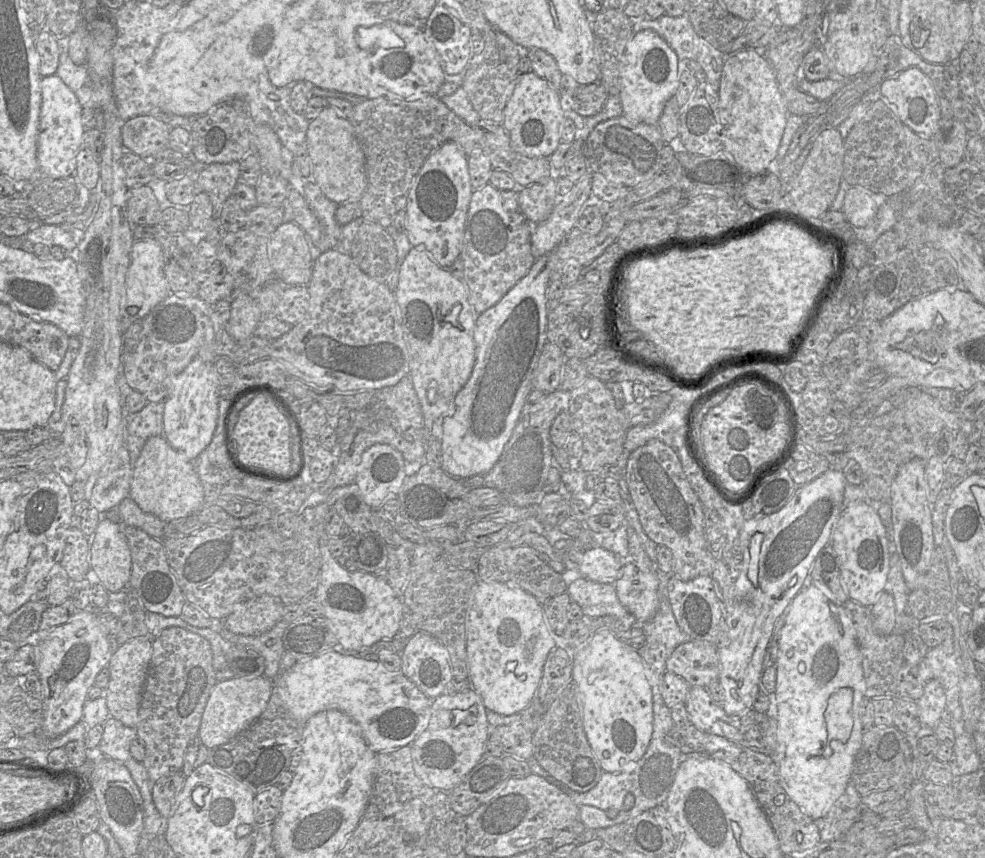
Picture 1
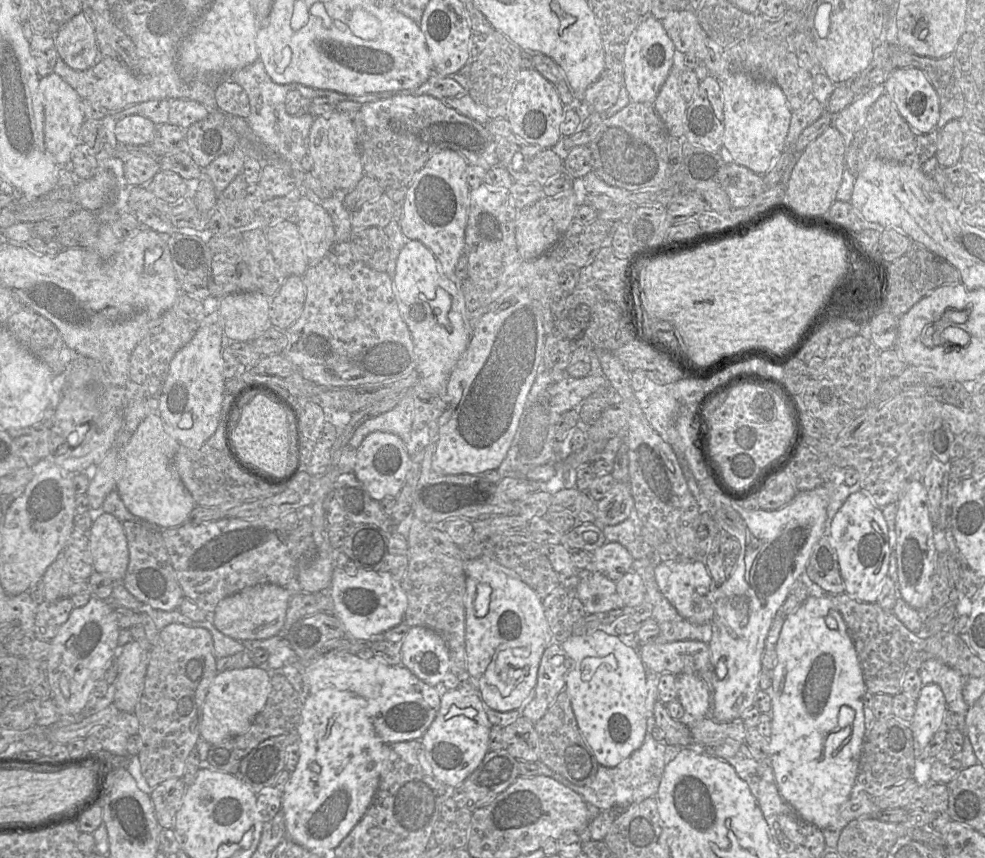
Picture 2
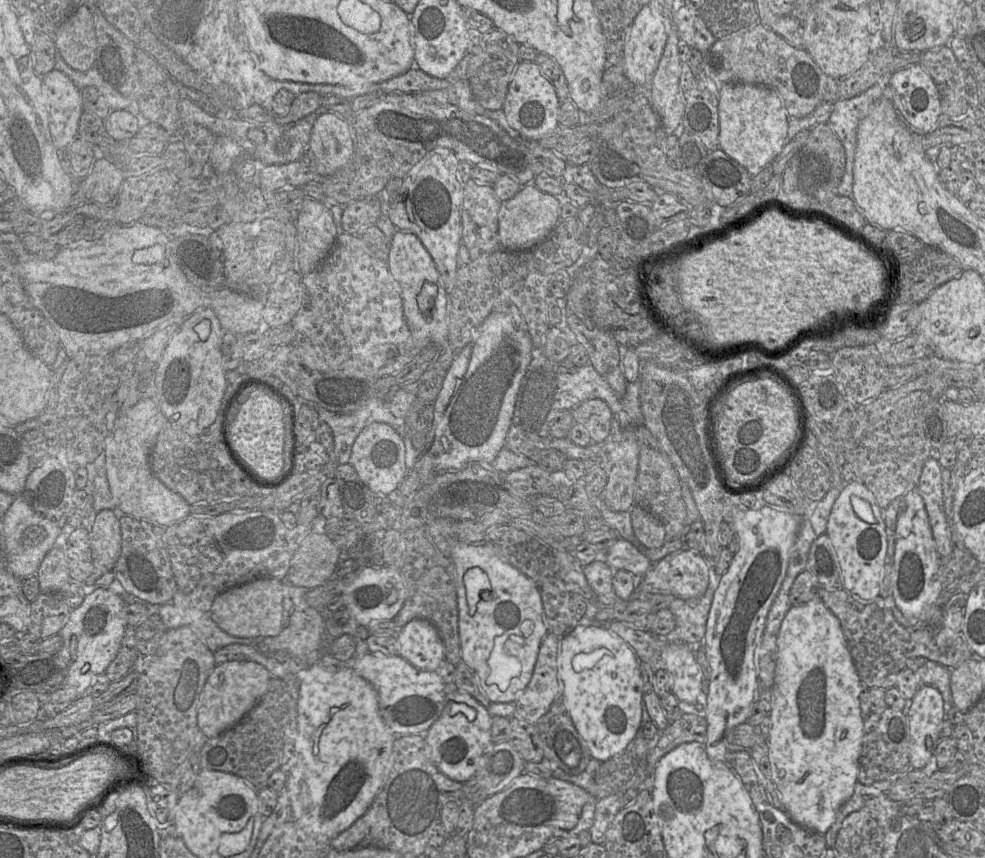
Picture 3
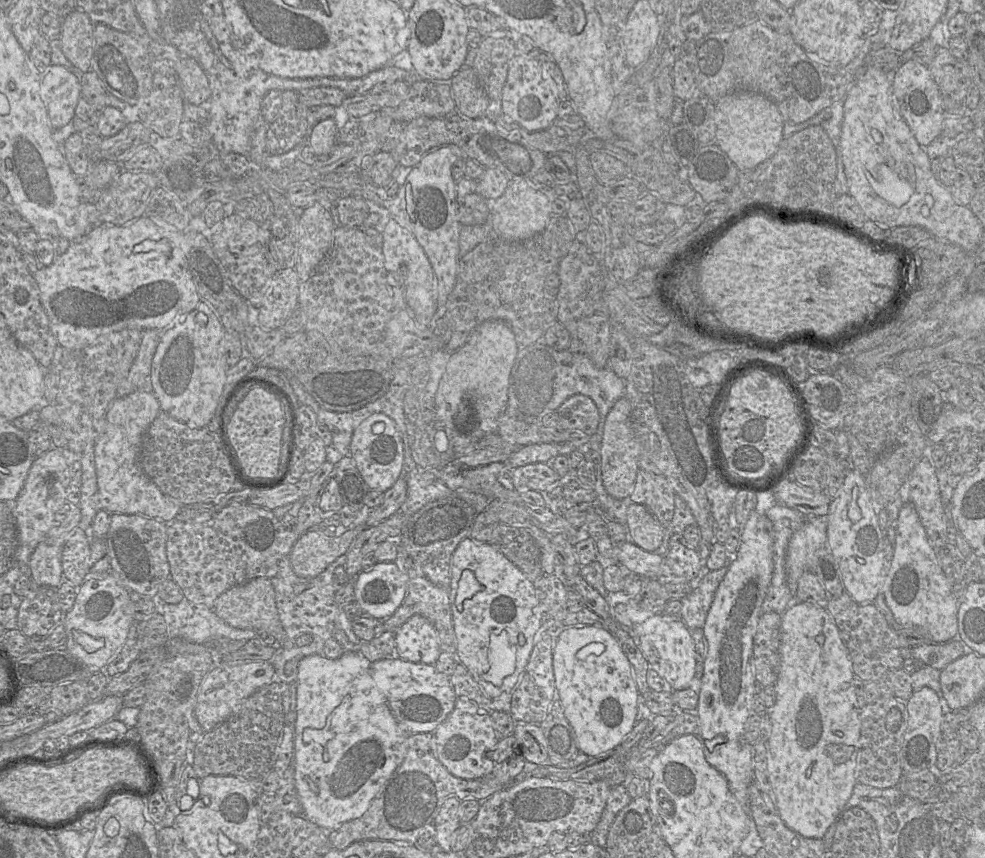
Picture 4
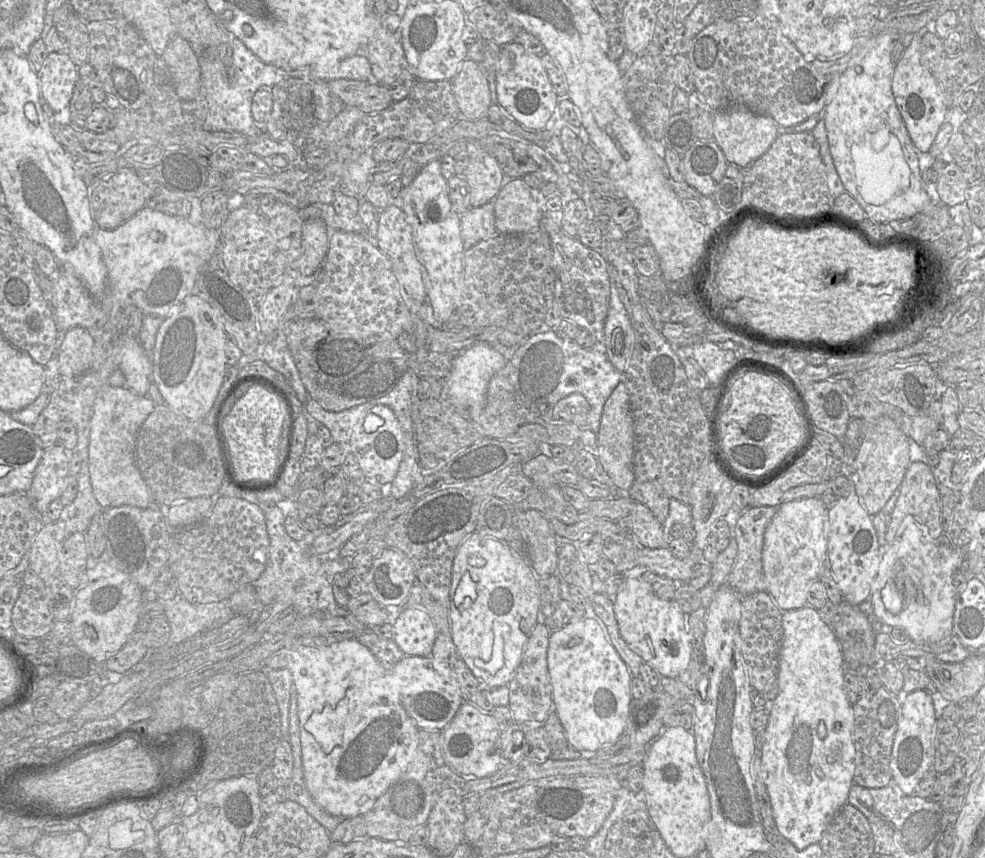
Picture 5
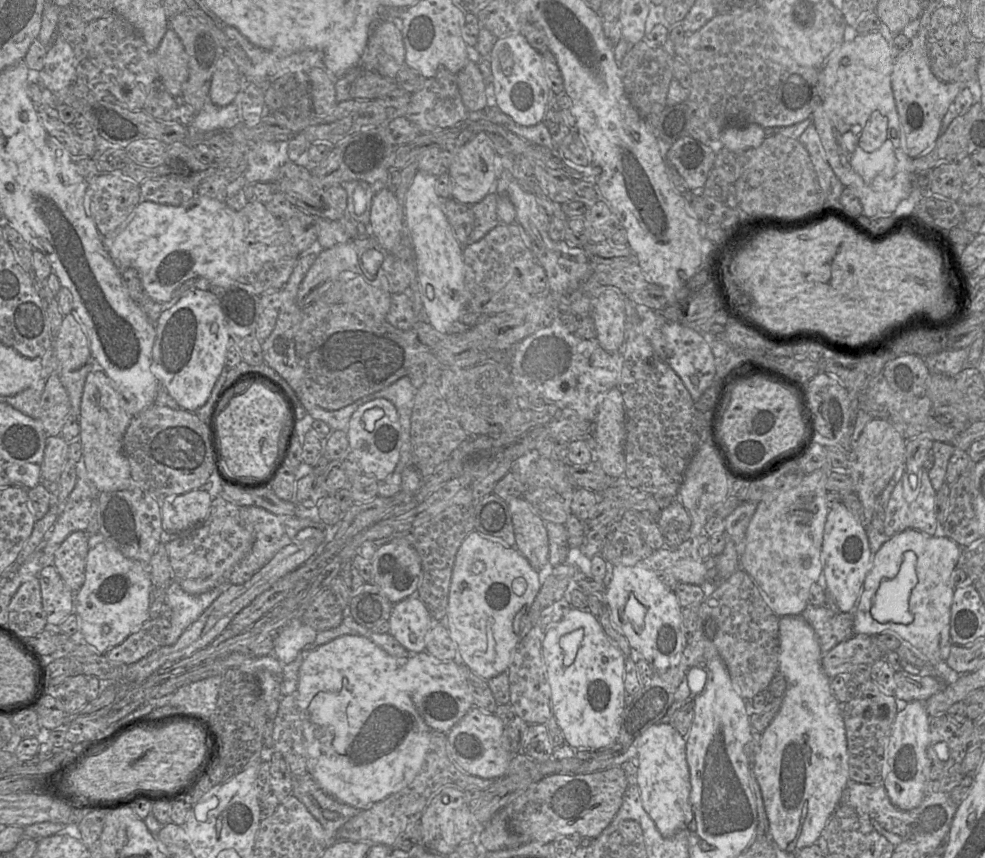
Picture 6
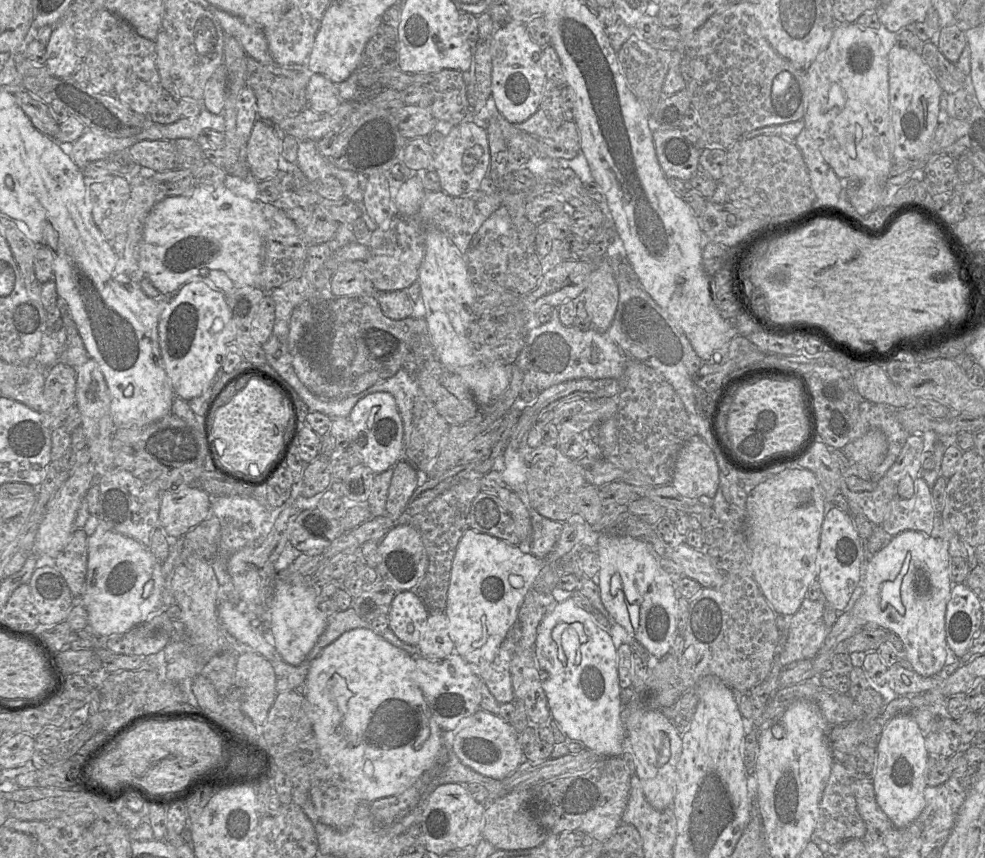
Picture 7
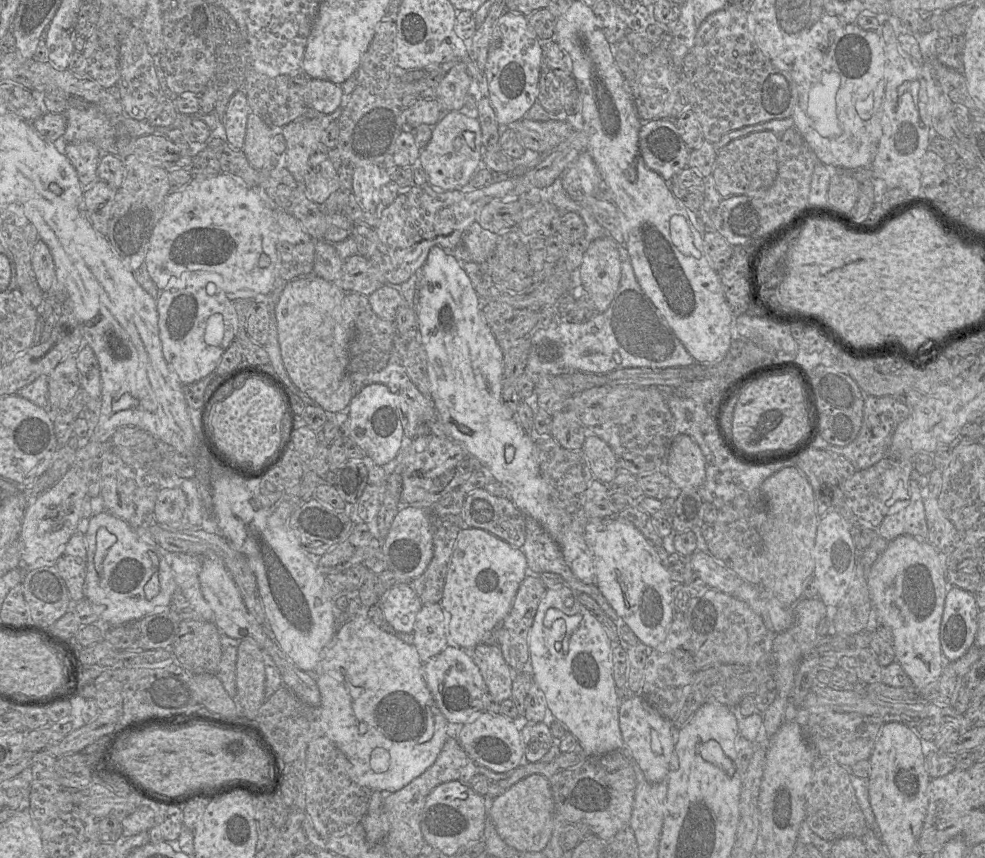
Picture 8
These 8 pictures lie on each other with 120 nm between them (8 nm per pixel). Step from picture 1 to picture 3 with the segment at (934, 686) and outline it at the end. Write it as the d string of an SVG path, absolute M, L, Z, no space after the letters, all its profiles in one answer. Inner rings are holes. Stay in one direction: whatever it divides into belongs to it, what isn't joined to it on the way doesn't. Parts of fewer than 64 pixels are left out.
M930 685L920 686L908 702L906 716L913 769L922 769L935 756L946 708L941 693Z

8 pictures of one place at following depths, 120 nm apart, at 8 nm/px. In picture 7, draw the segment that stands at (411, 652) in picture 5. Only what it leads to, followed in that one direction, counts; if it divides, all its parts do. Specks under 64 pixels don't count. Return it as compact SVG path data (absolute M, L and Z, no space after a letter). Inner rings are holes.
M414 590L395 594L388 616L390 630L404 643L417 646L429 612Z

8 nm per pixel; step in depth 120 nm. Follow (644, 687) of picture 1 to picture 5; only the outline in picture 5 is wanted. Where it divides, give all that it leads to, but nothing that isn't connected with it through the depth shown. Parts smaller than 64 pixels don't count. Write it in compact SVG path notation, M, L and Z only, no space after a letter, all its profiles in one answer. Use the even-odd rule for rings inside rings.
M580 618L549 636L547 667L552 685L553 710L556 712L570 747L578 751L596 751L619 740L625 730L630 702L632 675L615 647L608 640L602 625L594 618Z

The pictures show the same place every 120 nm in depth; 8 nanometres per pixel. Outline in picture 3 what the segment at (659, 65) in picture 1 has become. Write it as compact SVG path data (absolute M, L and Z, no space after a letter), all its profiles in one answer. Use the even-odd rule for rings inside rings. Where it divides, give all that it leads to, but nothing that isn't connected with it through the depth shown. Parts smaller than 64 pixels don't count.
M649 5L642 6L622 50L626 78L634 87L649 87L666 41L663 22Z

